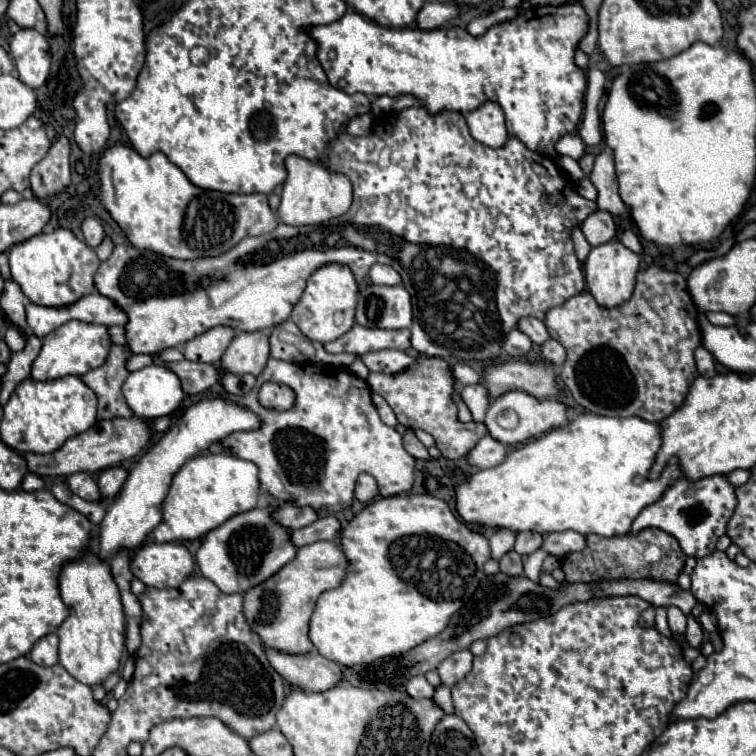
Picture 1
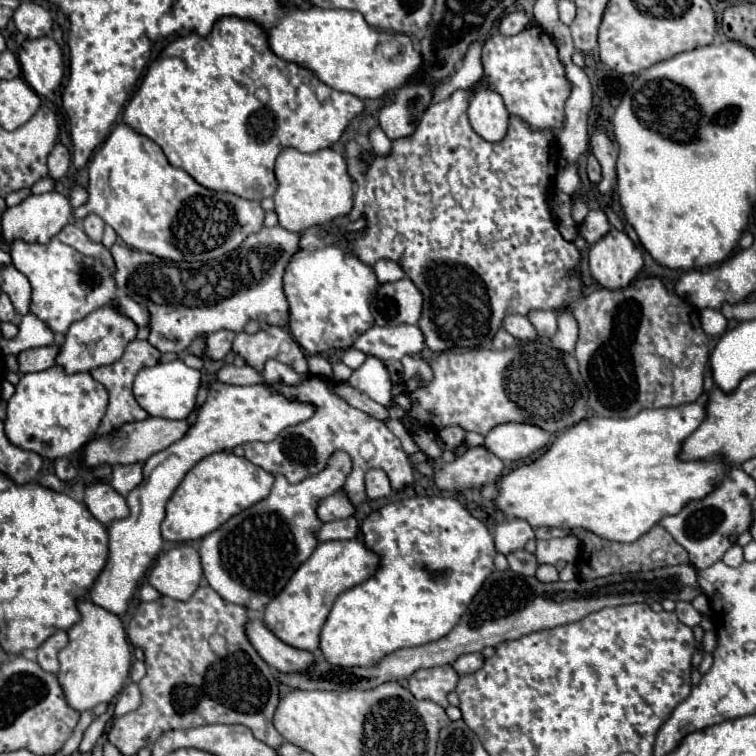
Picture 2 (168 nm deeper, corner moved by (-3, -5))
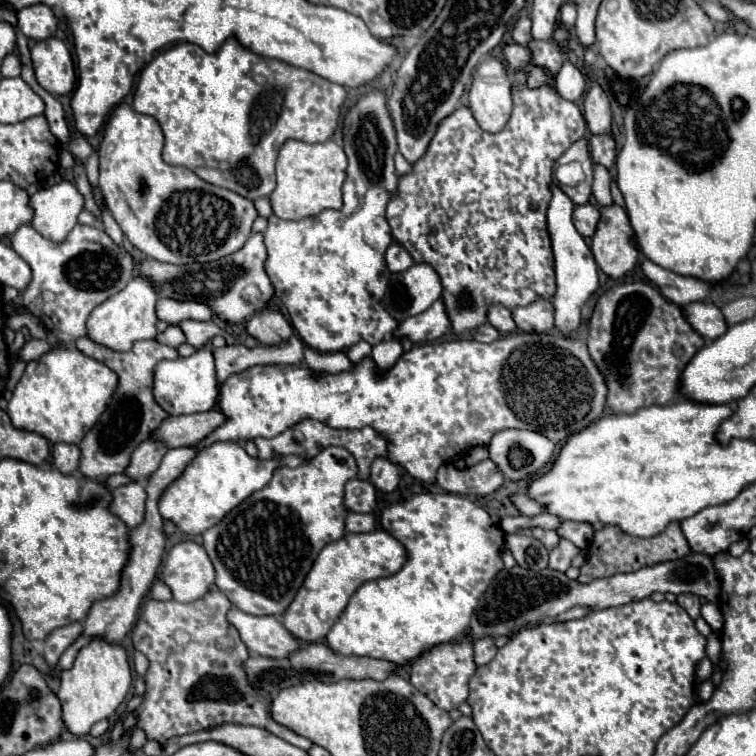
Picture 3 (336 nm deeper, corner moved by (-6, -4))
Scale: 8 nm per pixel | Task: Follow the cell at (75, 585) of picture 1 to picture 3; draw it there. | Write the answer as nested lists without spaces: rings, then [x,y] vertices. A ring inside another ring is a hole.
[[[94,638],[88,646],[78,652],[78,658],[70,670],[64,670],[60,676],[58,700],[62,704],[62,720],[70,734],[84,736],[90,728],[110,718],[116,708],[124,702],[132,684],[132,670],[128,664],[128,656],[122,646],[110,644],[102,638]]]

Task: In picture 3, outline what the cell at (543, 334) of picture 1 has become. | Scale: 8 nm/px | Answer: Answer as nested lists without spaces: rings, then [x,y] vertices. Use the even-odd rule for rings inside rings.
[[[492,304],[492,306],[490,306],[490,310],[488,310],[488,314],[486,314],[486,318],[488,318],[488,322],[490,322],[496,330],[500,330],[502,334],[518,332],[518,328],[516,328],[516,324],[514,324],[514,320],[512,320],[510,310],[508,310],[508,308],[504,308],[504,306]]]

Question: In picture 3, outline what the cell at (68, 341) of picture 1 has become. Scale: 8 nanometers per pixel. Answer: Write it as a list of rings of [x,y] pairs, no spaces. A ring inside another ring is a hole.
[[[138,274],[128,282],[124,290],[110,296],[106,302],[102,302],[102,306],[96,306],[92,310],[88,318],[88,336],[94,342],[104,344],[118,352],[130,350],[130,346],[138,340],[152,340],[158,334],[156,332],[156,322],[158,322],[156,302],[158,302],[158,294],[154,290],[154,284],[146,276]]]

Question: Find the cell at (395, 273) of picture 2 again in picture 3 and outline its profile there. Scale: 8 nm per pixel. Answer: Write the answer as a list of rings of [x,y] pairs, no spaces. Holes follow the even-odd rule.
[[[392,242],[392,244],[390,244],[390,248],[388,248],[388,252],[386,252],[386,262],[388,262],[388,268],[390,268],[392,272],[408,270],[408,268],[414,264],[412,256],[408,254],[408,250],[406,250],[402,244],[398,244],[398,242]]]

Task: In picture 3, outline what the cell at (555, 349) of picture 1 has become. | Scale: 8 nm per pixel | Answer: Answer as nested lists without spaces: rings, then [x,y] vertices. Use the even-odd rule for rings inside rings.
[[[552,186],[552,202],[546,214],[546,226],[552,240],[554,270],[556,270],[556,294],[552,296],[552,304],[556,310],[554,314],[556,328],[560,328],[564,336],[570,336],[580,326],[580,308],[598,288],[598,266],[584,238],[578,234],[578,230],[572,224],[572,212],[574,212],[572,200],[558,186]]]

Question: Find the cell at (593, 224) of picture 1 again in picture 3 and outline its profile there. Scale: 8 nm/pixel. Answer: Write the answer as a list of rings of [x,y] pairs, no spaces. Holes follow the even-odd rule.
[[[584,204],[584,206],[576,206],[574,214],[572,214],[574,226],[582,236],[592,236],[596,230],[596,224],[600,220],[600,212],[598,208],[594,208],[592,204]]]

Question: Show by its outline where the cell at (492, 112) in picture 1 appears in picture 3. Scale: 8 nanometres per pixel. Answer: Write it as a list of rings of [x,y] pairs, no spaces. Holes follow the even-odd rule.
[[[488,54],[472,74],[470,88],[470,110],[486,132],[500,132],[512,114],[510,76],[504,60]]]

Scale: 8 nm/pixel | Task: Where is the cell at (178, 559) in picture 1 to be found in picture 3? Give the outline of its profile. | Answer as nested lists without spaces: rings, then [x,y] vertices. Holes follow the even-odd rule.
[[[180,542],[166,554],[162,580],[170,586],[174,600],[194,602],[210,590],[216,580],[216,572],[200,544]]]

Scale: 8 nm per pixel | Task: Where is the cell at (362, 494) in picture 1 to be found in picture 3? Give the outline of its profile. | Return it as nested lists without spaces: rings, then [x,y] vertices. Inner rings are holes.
[[[376,458],[372,462],[370,482],[382,492],[392,492],[400,482],[400,470],[386,458]]]

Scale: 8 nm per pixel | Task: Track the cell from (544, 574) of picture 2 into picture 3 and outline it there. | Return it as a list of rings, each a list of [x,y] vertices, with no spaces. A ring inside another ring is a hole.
[[[560,538],[560,542],[558,542],[558,546],[550,552],[550,568],[554,568],[554,570],[558,570],[558,572],[566,572],[568,568],[570,568],[570,562],[572,562],[572,558],[574,556],[578,556],[578,548],[570,542],[570,540],[566,540],[566,538]]]

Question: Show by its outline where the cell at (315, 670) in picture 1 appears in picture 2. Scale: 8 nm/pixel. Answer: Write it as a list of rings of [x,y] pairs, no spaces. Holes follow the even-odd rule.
[[[249,619],[247,623],[247,637],[255,651],[263,657],[267,665],[277,669],[279,673],[287,671],[307,671],[311,663],[315,663],[313,653],[295,649],[279,641],[259,619]]]

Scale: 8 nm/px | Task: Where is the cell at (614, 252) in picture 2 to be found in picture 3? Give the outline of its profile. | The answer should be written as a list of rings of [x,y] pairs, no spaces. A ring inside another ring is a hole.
[[[610,204],[610,206],[602,206],[600,208],[600,222],[596,226],[596,232],[592,236],[592,254],[596,264],[600,266],[600,270],[612,278],[622,278],[626,276],[638,262],[638,250],[636,246],[630,242],[632,236],[632,228],[626,216],[626,210],[620,208],[618,204]]]

